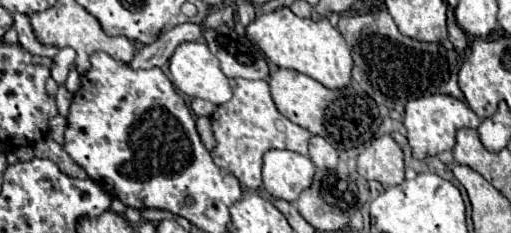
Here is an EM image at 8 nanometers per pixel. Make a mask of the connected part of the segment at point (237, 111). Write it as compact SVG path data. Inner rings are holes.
M229 78L229 86L233 94L231 100L217 106L217 110L211 114L211 128L217 140L211 158L219 168L233 172L243 186L257 190L261 188L263 154L271 148L287 148L305 156L311 132L293 124L275 108L269 94L269 84L265 80Z

